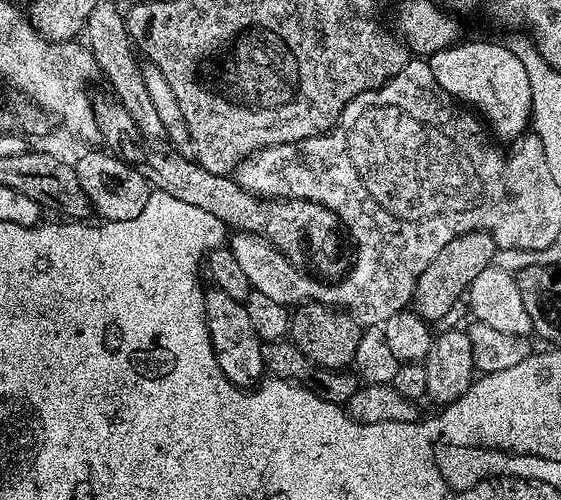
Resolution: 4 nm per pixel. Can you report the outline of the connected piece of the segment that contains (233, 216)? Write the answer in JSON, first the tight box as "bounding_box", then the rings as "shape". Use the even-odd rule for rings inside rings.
{"bounding_box":[93,95,347,277],"shape":[[[94,95],[93,113],[100,139],[105,139],[104,147],[139,170],[139,174],[143,174],[143,178],[147,178],[156,191],[171,194],[171,198],[179,198],[183,202],[191,202],[191,206],[199,206],[199,210],[207,210],[207,214],[215,214],[222,225],[229,227],[230,224],[230,229],[266,236],[294,266],[304,265],[306,256],[310,266],[318,272],[314,272],[318,277],[344,277],[347,260],[345,264],[341,257],[342,233],[336,232],[339,221],[330,208],[310,200],[256,196],[241,187],[236,179],[211,174],[211,170],[186,153],[178,152],[176,148],[161,142],[148,141],[139,132],[124,106],[112,95]]]}

